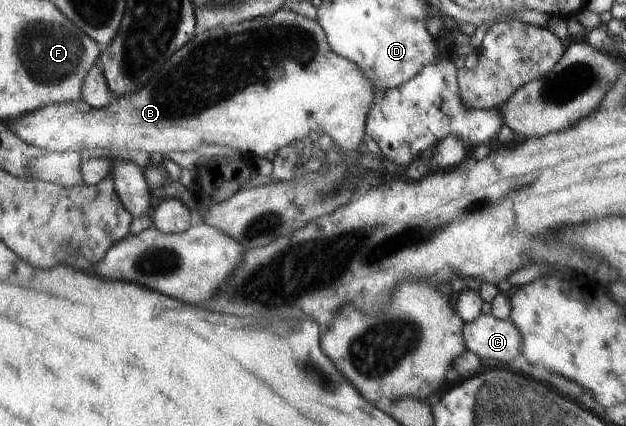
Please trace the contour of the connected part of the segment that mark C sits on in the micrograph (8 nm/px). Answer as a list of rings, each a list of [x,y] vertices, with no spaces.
[[[480,314],[474,322],[464,323],[462,338],[466,344],[466,351],[478,354],[483,362],[488,364],[498,364],[508,367],[509,362],[522,352],[522,334],[514,322],[508,320],[498,320],[494,316]]]

